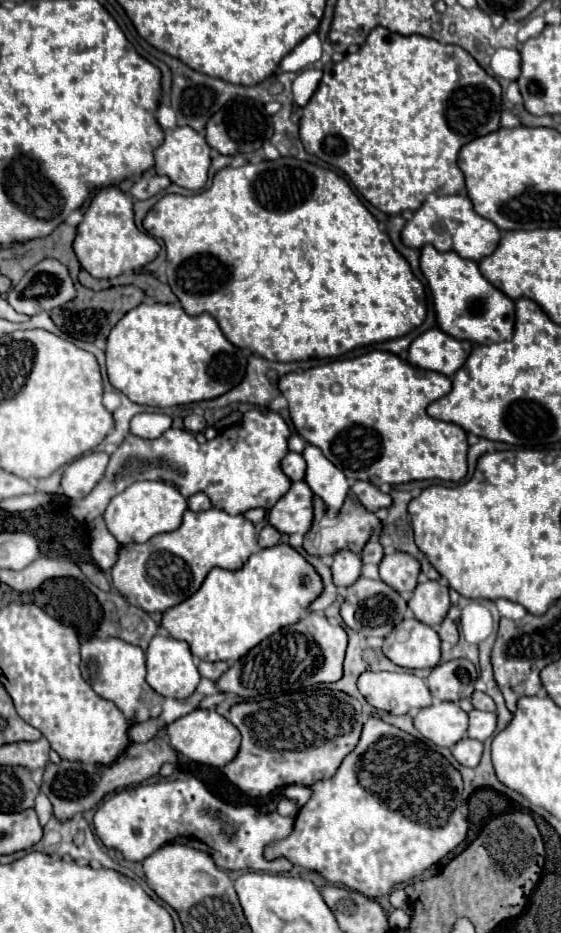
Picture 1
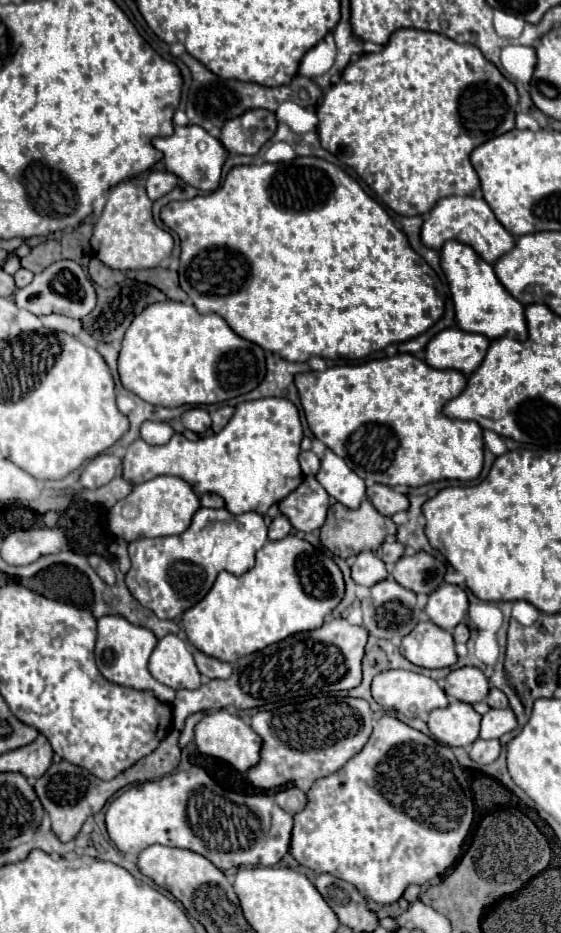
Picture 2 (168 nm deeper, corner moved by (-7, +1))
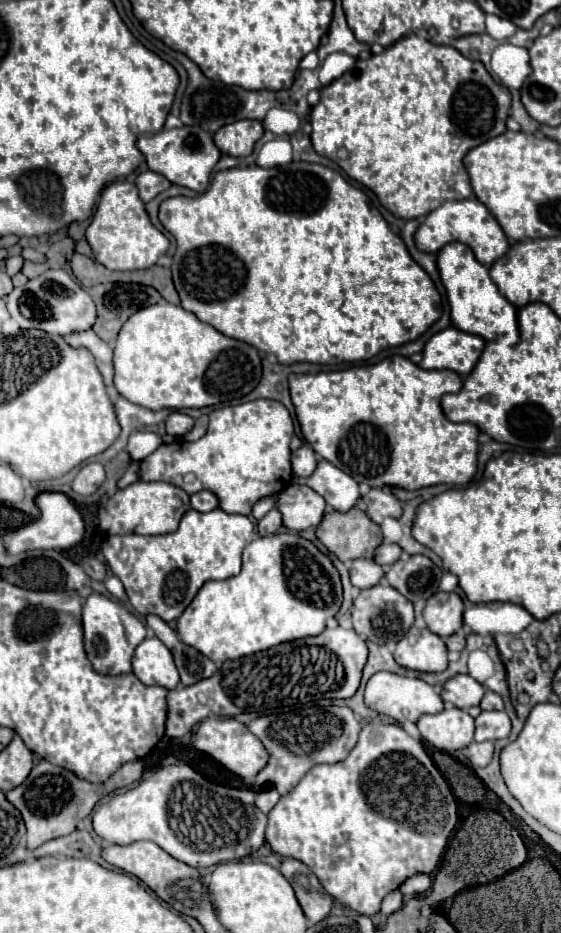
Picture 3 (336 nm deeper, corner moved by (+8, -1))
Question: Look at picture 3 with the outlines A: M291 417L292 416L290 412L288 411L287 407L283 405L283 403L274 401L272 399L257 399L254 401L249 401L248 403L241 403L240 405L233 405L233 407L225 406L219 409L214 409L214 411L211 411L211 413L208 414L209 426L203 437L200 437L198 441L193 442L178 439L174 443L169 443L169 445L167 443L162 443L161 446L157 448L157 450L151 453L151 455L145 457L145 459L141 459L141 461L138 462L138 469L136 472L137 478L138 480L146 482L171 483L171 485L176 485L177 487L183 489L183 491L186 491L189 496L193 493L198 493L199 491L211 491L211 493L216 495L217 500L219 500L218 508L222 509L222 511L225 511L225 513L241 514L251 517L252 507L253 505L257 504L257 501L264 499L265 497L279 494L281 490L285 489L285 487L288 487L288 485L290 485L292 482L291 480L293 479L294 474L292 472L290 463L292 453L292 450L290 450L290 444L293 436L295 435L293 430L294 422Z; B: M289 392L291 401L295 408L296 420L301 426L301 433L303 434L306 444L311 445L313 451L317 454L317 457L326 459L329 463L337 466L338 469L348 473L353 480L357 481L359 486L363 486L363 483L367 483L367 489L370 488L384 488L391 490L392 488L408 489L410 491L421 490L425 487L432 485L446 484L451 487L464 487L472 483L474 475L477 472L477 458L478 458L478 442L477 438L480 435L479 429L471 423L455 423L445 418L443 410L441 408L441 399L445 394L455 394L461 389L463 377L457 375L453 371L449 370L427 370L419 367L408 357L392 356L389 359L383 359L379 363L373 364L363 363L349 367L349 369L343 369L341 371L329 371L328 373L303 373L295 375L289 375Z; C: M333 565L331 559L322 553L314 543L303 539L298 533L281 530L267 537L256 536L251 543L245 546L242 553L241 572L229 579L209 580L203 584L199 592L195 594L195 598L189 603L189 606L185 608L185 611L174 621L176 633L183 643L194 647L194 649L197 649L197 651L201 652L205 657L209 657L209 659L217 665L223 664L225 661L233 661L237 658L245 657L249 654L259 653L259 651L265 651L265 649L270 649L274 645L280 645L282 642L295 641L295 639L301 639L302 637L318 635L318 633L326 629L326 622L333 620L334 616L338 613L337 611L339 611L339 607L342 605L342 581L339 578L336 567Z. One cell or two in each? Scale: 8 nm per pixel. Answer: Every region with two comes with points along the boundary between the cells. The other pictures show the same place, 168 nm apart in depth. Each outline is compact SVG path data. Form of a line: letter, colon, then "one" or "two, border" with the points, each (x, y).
A: one
B: one
C: one

